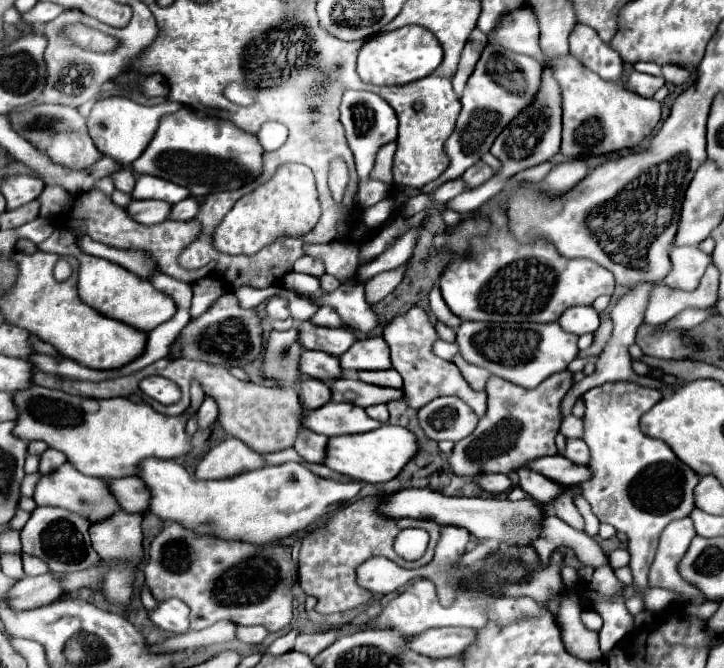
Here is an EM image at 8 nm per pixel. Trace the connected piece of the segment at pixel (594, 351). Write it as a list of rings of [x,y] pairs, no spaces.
[[[601,312],[599,314],[599,318],[601,318],[601,326],[595,330],[595,334],[593,334],[593,346],[589,348],[589,350],[581,350],[579,352],[579,358],[587,358],[587,356],[599,356],[601,354],[601,350],[607,346],[607,342],[609,342],[609,338],[611,338],[611,330],[613,330],[613,322],[611,322],[611,316],[609,314],[605,314],[605,312]]]

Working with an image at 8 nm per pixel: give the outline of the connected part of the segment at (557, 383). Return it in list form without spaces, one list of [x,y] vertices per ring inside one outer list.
[[[569,370],[549,376],[533,390],[491,376],[485,386],[487,392],[485,416],[479,420],[477,428],[469,438],[463,438],[455,444],[449,456],[449,466],[453,474],[463,478],[475,478],[491,472],[509,474],[521,468],[525,462],[531,462],[531,458],[555,456],[557,454],[555,436],[561,424],[559,404],[571,386],[573,386],[573,372]]]

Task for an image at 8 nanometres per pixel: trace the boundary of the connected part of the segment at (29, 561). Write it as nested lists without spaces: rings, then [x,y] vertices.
[[[23,554],[23,570],[27,576],[39,576],[39,574],[47,574],[49,568],[35,556],[27,556]]]

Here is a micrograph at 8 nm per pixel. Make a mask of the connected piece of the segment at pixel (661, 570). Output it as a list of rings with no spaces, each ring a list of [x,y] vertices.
[[[691,518],[675,520],[663,530],[663,534],[659,538],[659,548],[657,548],[655,560],[651,564],[649,584],[675,590],[679,594],[695,598],[695,600],[691,600],[693,604],[701,604],[703,596],[699,594],[699,590],[689,586],[677,572],[677,564],[683,558],[683,554],[687,552],[693,536],[695,536],[695,528],[693,528]]]

